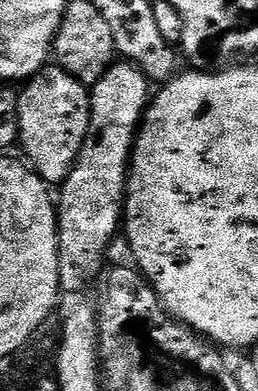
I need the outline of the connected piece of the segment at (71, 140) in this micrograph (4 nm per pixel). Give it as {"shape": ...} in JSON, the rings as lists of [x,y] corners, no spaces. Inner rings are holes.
{"shape":[[[48,65],[39,71],[19,91],[19,143],[27,156],[26,162],[35,174],[48,185],[62,185],[75,168],[75,161],[83,151],[83,143],[91,131],[91,96],[88,88],[58,65]]]}

